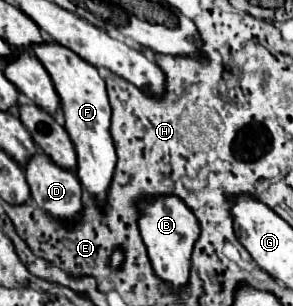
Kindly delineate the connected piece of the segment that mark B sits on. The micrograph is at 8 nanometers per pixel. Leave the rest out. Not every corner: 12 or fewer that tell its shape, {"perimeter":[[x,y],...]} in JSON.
{"perimeter":[[175,196],[135,202],[155,274],[179,288],[201,226]]}

